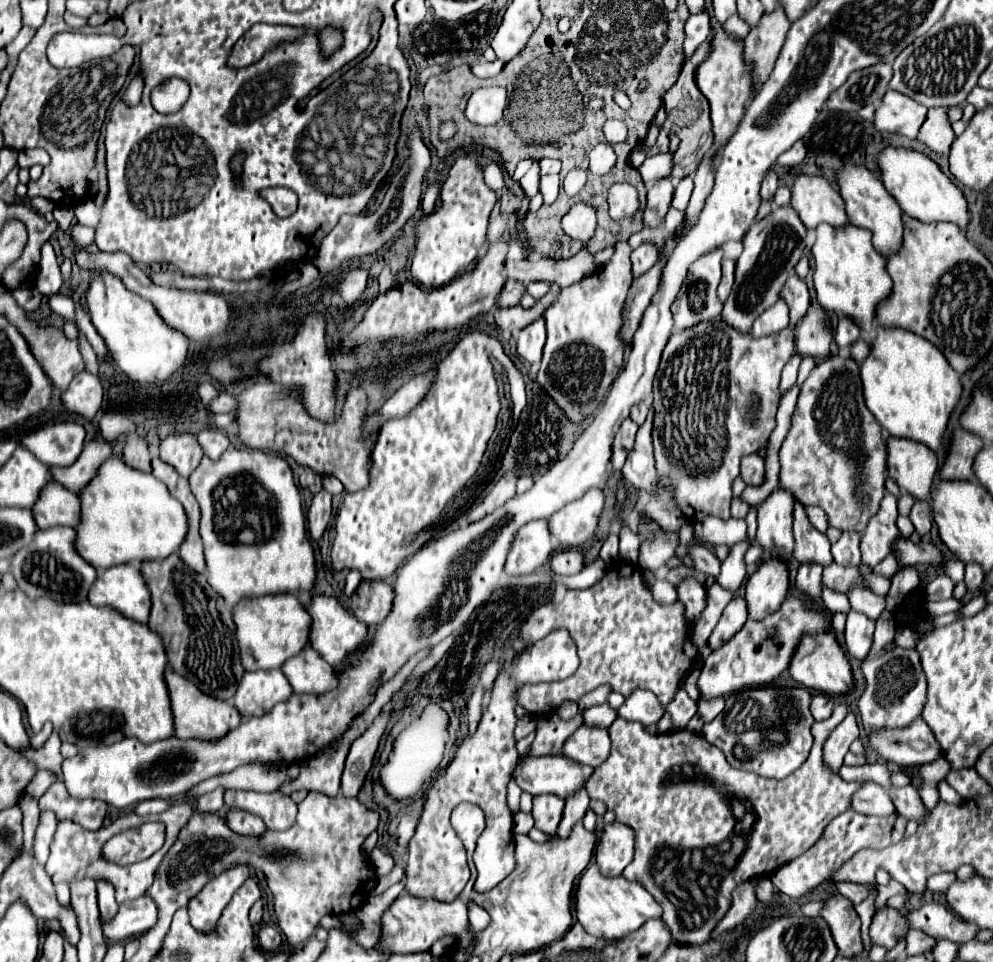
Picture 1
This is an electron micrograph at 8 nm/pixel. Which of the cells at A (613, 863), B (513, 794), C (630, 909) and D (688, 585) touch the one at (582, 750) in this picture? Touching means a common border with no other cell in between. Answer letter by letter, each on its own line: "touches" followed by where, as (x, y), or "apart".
A: apart
B: apart
C: apart
D: apart

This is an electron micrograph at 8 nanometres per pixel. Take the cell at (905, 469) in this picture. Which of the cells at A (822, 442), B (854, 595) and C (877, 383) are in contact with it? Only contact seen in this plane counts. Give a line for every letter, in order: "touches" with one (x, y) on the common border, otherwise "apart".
A: touches (887, 457)
B: apart
C: touches (913, 440)

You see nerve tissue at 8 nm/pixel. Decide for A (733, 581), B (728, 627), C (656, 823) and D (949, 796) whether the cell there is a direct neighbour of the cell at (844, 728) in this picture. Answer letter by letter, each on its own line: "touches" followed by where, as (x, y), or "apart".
A: apart
B: apart
C: touches (824, 743)
D: apart

